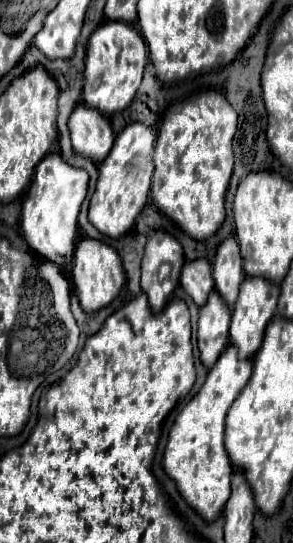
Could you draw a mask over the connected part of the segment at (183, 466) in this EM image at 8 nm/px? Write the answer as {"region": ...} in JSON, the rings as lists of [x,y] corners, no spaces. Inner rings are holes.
{"region":[[[228,346],[208,372],[200,392],[182,408],[170,428],[168,444],[162,456],[162,468],[168,478],[176,482],[176,488],[186,504],[206,522],[214,522],[230,498],[230,480],[234,470],[224,450],[224,422],[228,408],[240,396],[242,388],[250,380],[250,374],[252,362],[248,358],[240,358],[238,350]]]}

